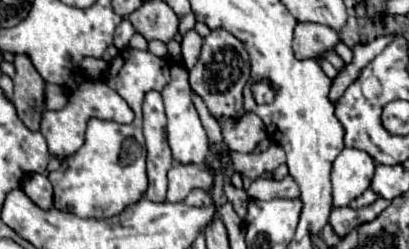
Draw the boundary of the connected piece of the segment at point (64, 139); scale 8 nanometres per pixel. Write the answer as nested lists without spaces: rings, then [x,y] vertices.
[[[84,78],[68,96],[68,102],[64,108],[60,110],[46,110],[46,114],[42,114],[42,126],[40,132],[48,142],[48,150],[52,156],[56,158],[66,158],[70,154],[74,154],[82,142],[84,142],[84,132],[86,132],[86,124],[90,118],[102,118],[102,120],[114,120],[114,122],[122,122],[122,124],[130,124],[134,120],[134,112],[128,108],[128,104],[106,86],[106,82],[102,80],[90,80]]]

